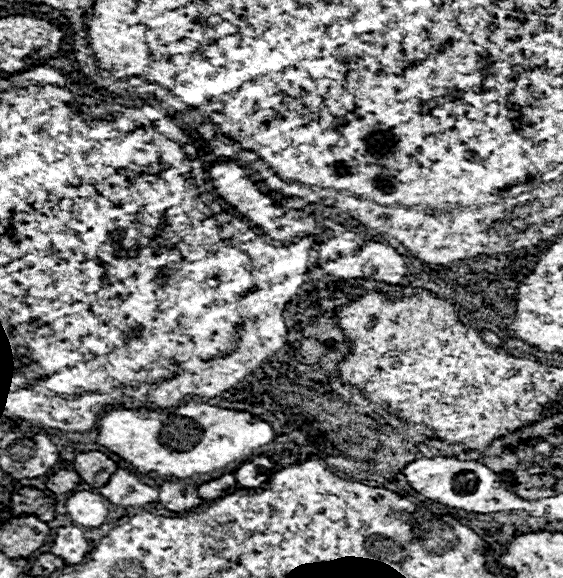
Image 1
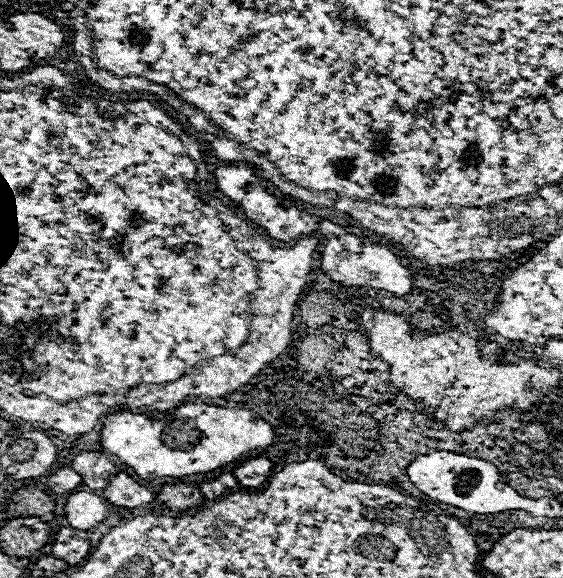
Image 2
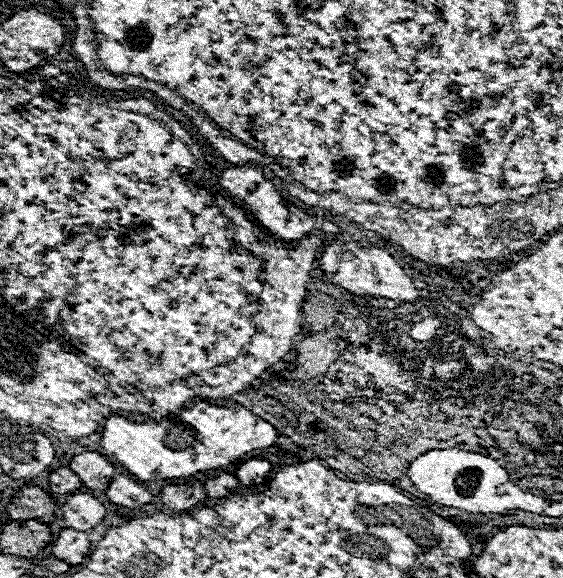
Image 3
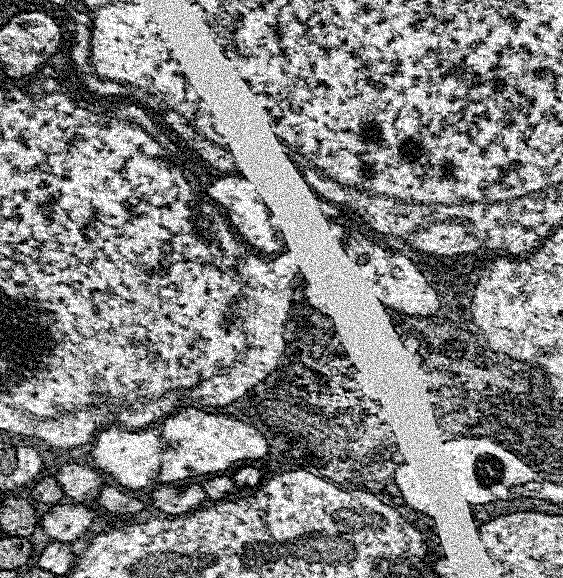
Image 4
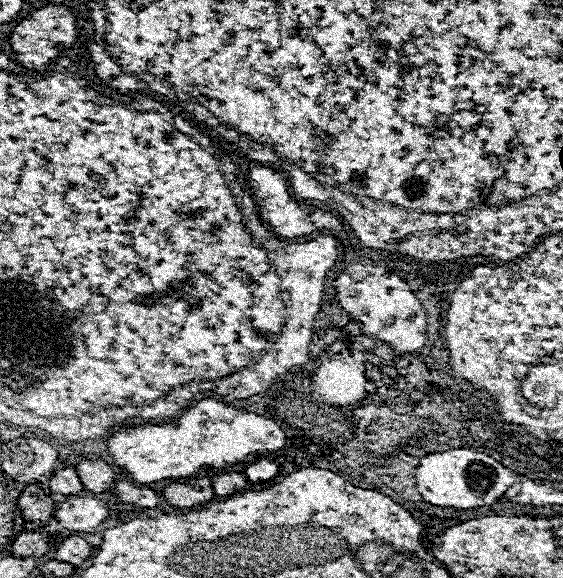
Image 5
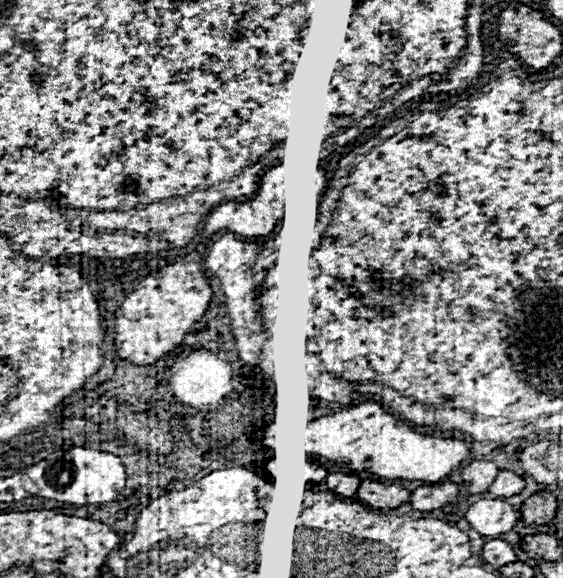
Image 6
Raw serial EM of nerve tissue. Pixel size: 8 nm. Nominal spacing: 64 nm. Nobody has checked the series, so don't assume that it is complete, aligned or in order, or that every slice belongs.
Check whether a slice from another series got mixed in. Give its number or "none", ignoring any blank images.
none

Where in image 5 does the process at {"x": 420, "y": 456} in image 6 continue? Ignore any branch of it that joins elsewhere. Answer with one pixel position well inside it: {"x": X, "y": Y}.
{"x": 212, "y": 435}

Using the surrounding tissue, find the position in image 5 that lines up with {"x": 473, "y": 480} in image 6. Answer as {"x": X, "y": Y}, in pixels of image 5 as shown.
{"x": 102, "y": 478}

